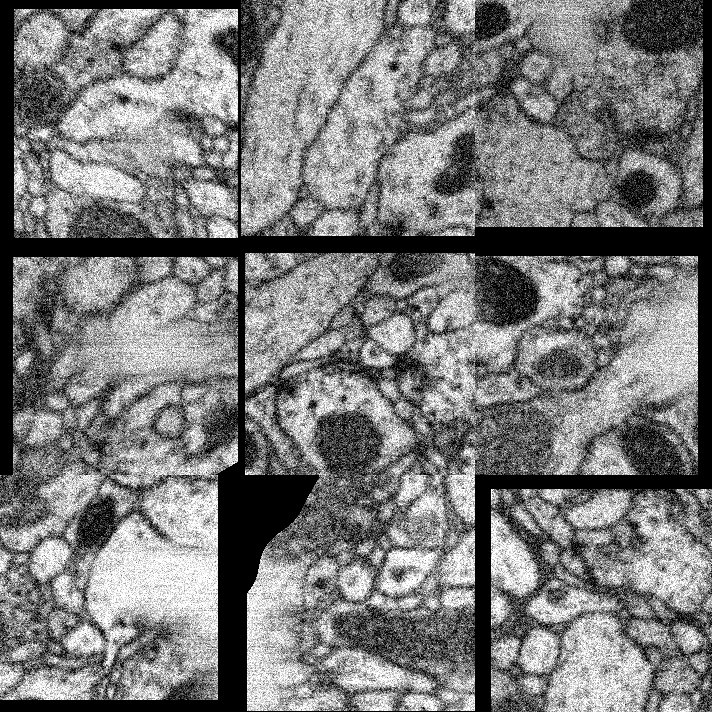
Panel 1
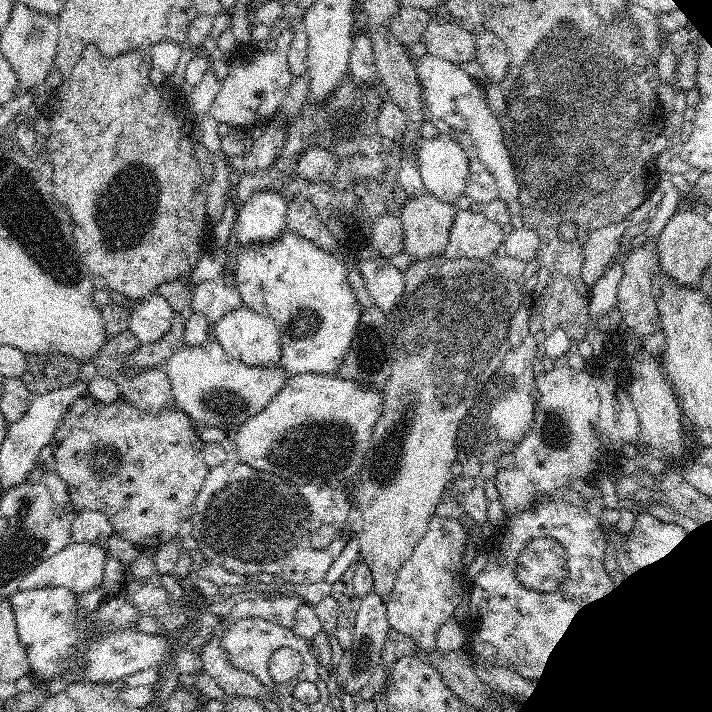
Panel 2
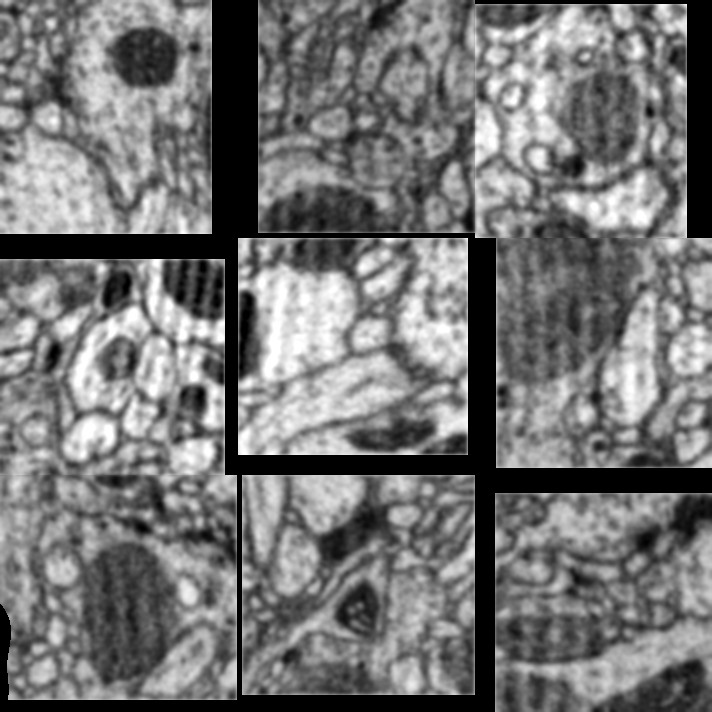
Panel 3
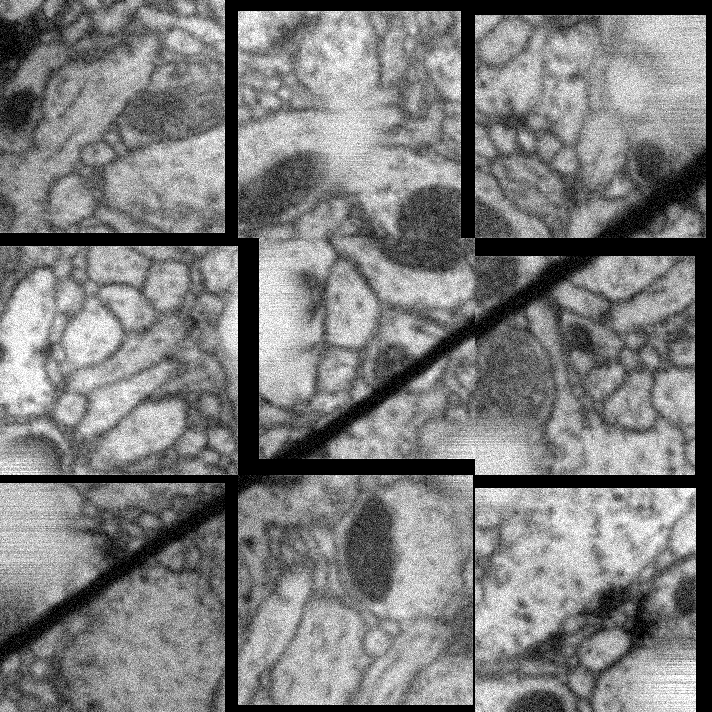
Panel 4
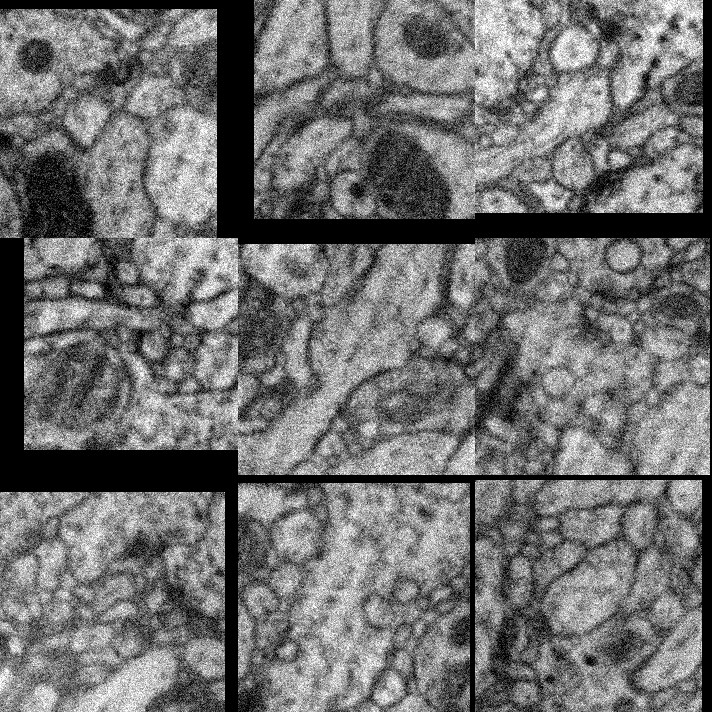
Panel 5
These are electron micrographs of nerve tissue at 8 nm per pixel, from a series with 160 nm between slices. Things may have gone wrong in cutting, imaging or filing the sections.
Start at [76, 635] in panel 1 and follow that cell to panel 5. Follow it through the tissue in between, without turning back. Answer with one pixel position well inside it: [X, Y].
[295, 166]

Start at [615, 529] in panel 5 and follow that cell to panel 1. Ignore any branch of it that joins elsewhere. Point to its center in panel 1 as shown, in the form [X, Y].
[465, 487]

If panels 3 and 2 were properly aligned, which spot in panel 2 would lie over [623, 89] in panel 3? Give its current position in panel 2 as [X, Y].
[96, 481]

